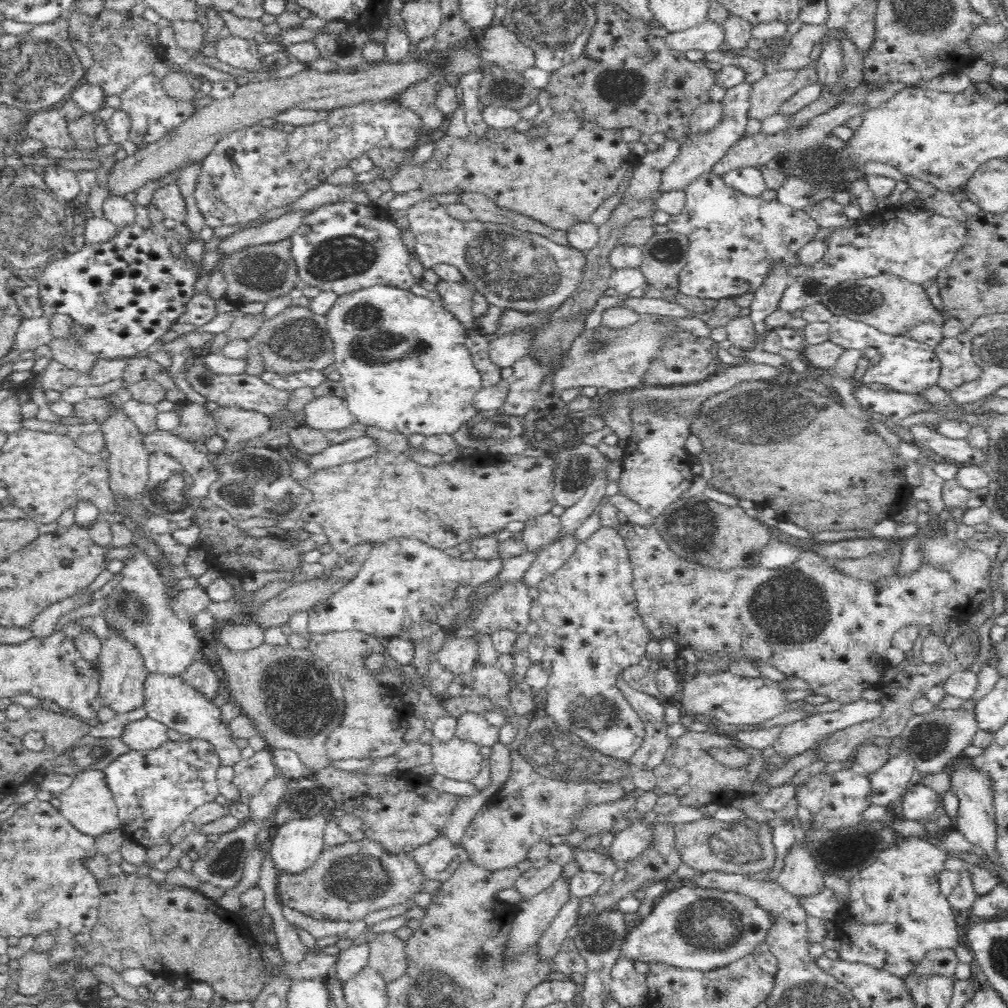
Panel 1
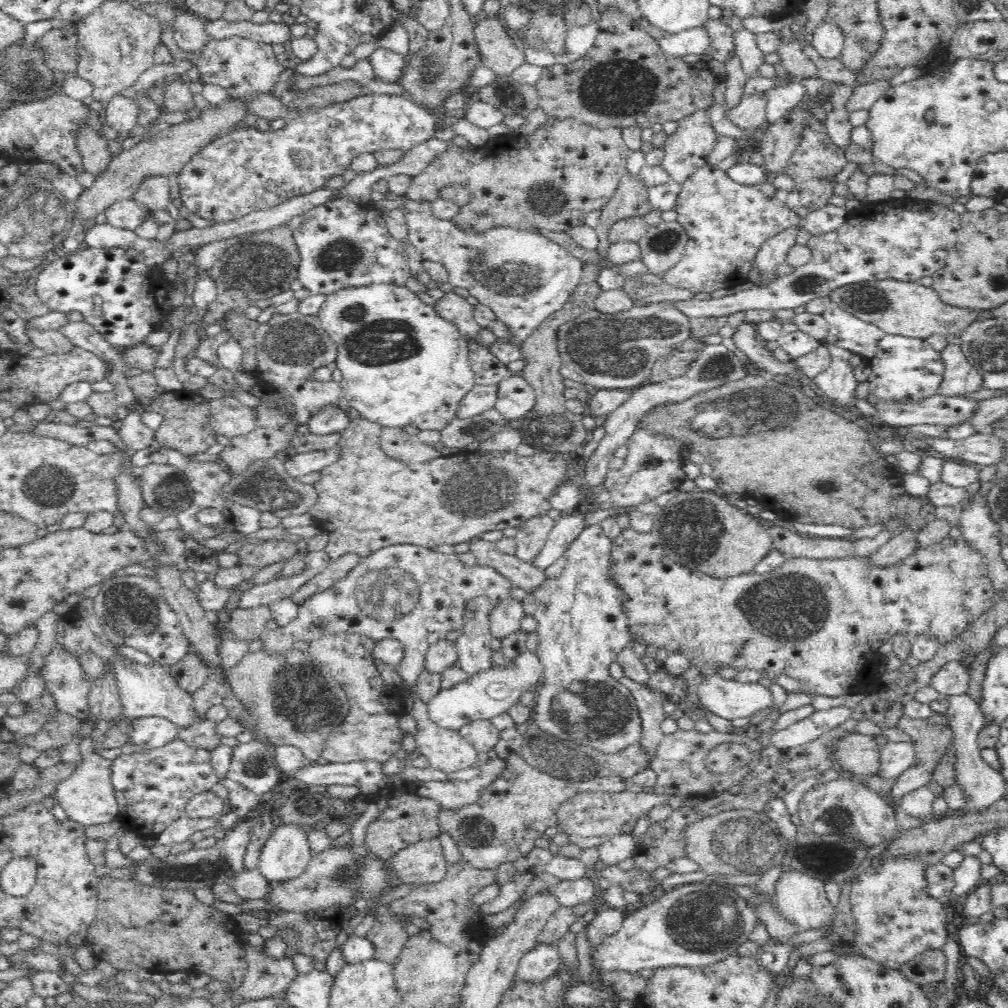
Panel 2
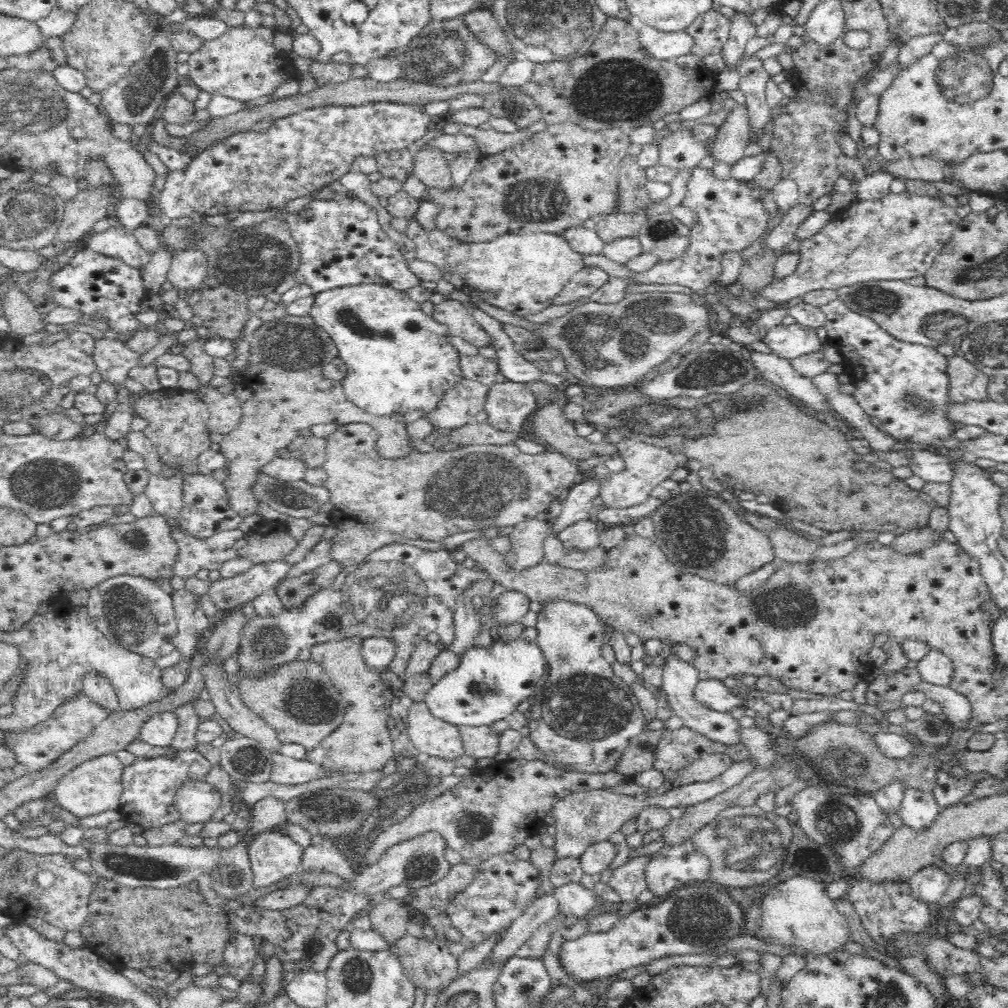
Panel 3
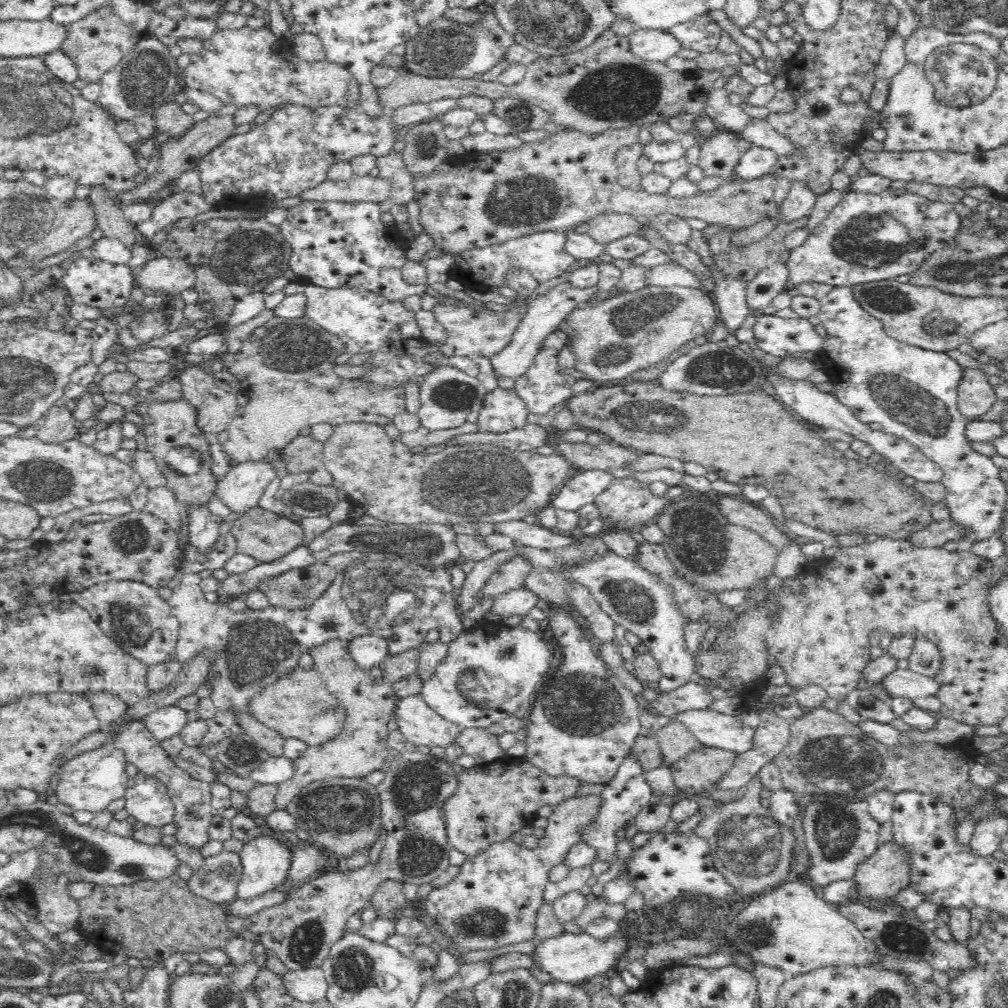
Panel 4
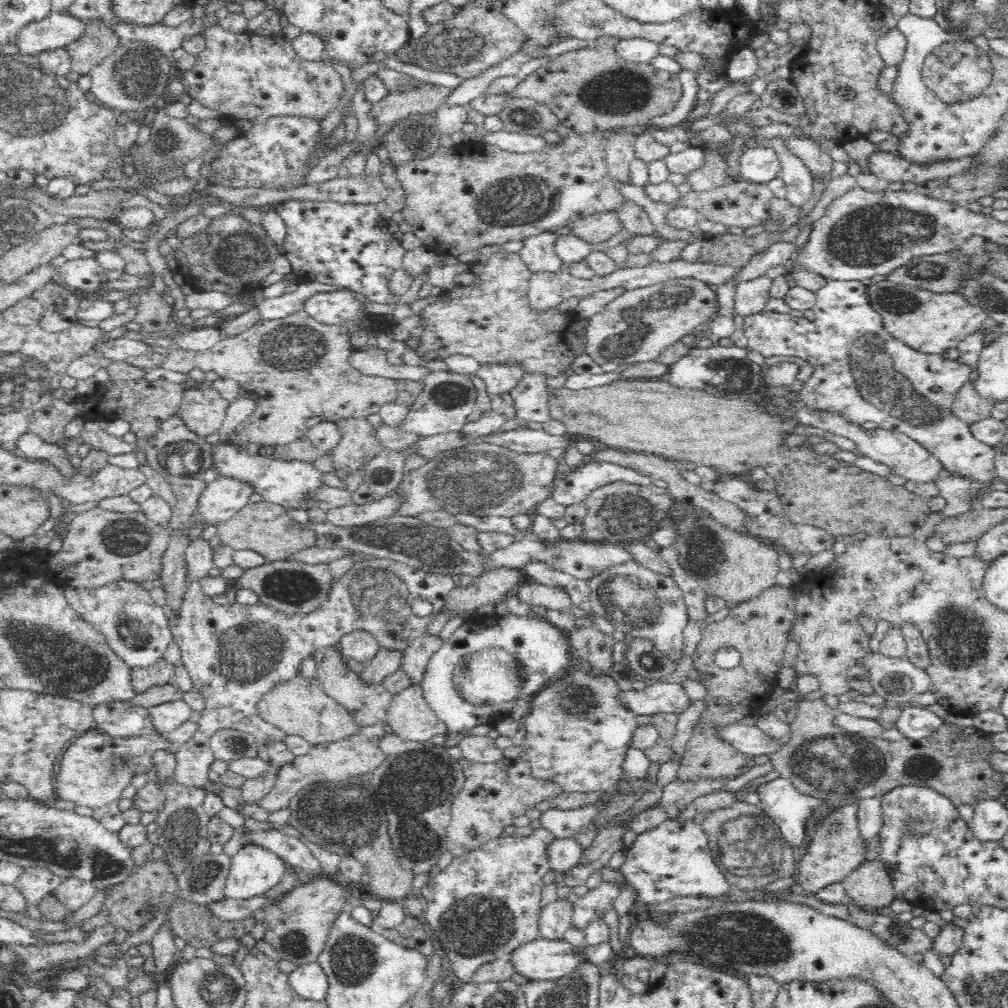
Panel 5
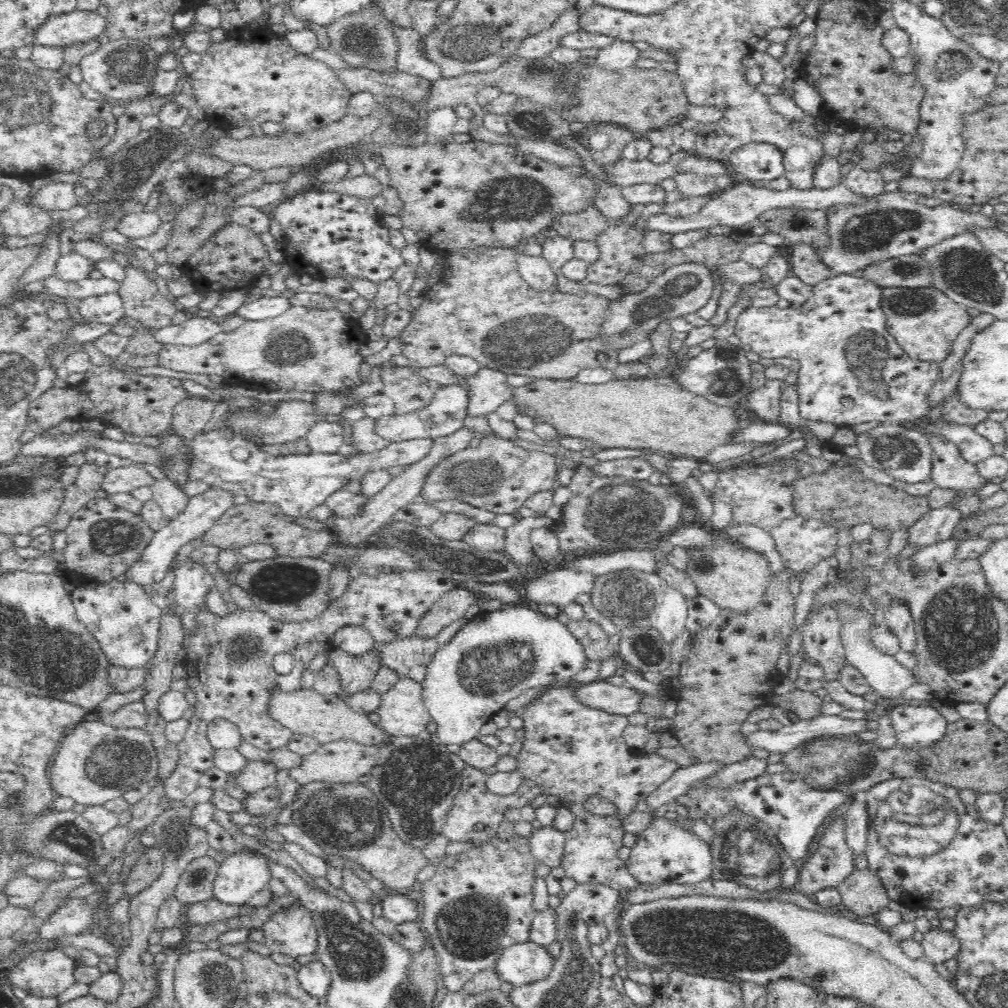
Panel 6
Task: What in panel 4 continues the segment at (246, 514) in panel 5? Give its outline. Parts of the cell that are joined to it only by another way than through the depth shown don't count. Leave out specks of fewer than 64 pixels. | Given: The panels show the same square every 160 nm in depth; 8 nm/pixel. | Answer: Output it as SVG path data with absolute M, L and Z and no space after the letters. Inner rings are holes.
M256 505L233 521L230 533L236 539L237 553L246 554L260 562L273 562L303 546L304 529L299 521L293 521L281 514Z

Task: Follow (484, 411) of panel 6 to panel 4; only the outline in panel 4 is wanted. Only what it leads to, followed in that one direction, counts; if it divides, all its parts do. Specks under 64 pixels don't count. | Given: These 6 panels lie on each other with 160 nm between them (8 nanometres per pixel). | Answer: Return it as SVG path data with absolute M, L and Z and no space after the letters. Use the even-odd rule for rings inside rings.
M560 282L554 288L546 290L544 294L536 296L534 300L527 304L527 311L524 314L522 322L520 322L517 331L514 333L512 342L497 355L492 356L491 363L493 374L498 378L512 378L516 380L520 376L524 376L527 370L532 366L534 358L539 352L539 346L544 342L544 338L550 333L558 330L558 324L564 321L566 316L578 306L584 303L588 298L592 298L596 292L600 291L598 284L591 287L576 287L572 283Z

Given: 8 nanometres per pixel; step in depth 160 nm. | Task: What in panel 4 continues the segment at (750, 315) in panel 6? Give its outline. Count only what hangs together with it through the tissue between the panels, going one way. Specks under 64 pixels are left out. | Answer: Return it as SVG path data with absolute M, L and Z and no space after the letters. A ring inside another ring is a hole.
M833 286L820 300L821 310L820 316L823 318L822 324L826 328L826 336L820 336L818 332L814 331L814 326L804 319L796 316L794 318L782 318L781 316L776 316L775 314L770 314L766 312L761 312L755 314L756 324L752 328L755 336L755 346L772 354L776 357L790 357L796 352L817 352L818 353L818 363L819 367L823 368L828 374L830 384L832 384L831 396L841 404L844 404L851 412L852 415L856 416L858 420L862 423L876 423L883 427L883 431L894 434L896 437L908 440L912 445L916 446L922 453L925 454L927 458L930 458L940 469L943 471L943 476L941 478L942 485L945 486L946 494L945 501L950 507L950 516L954 519L956 525L960 524L966 528L969 532L967 543L974 544L978 540L984 540L984 538L991 538L996 535L996 530L1000 524L1002 524L1003 516L1005 515L1006 509L1006 488L1005 482L1000 479L1000 470L996 467L993 459L986 454L980 454L976 452L972 446L970 446L970 440L967 438L967 421L964 416L959 412L957 408L958 402L958 387L961 383L962 376L964 376L965 368L962 367L958 362L952 359L946 352L934 352L926 350L920 347L915 347L909 344L903 344L899 340L892 338L885 331L882 321L874 318L862 305L858 303L856 297L854 296L853 286Z

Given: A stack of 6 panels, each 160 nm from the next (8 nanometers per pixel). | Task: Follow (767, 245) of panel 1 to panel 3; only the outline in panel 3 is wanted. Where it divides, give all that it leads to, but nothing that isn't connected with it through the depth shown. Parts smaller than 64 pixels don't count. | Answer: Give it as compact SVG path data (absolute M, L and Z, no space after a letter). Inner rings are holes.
M696 166L686 184L686 192L681 202L698 214L697 223L692 228L689 246L679 260L660 261L644 272L630 271L629 283L637 284L679 284L695 292L709 290L710 284L720 278L722 258L726 252L742 252L753 242L758 241L764 232L771 215L751 190L750 184L734 177L716 180L711 169Z

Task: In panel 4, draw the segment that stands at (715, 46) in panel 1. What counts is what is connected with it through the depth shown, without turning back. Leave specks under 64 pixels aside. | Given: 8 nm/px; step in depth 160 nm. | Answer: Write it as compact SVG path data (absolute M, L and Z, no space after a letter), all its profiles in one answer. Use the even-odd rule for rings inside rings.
M637 28L629 36L629 51L634 57L654 63L664 63L680 50L680 43L660 29Z

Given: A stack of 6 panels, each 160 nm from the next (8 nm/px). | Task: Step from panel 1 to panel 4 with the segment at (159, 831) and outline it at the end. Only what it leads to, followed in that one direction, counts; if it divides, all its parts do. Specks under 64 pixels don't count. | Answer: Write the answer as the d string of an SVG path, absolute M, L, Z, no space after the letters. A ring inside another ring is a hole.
M138 771L135 776L129 777L124 798L125 809L144 825L163 827L166 824L171 824L174 814L173 802L168 794L167 786L158 778Z

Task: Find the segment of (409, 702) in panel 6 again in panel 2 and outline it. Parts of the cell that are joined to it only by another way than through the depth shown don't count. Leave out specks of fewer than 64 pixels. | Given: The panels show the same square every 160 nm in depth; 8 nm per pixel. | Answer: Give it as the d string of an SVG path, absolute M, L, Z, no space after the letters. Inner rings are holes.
M416 687L412 688L412 714L416 718L415 742L430 764L450 774L474 766L480 753L459 730L445 729L430 719L427 703L418 700Z

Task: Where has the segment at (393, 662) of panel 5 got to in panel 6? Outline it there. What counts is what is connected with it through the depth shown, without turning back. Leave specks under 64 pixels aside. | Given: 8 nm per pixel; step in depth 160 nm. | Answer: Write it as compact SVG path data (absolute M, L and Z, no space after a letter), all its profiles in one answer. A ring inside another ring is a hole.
M331 647L328 662L338 671L342 692L337 697L354 695L366 691L381 664L371 650L363 655L354 656L346 651Z

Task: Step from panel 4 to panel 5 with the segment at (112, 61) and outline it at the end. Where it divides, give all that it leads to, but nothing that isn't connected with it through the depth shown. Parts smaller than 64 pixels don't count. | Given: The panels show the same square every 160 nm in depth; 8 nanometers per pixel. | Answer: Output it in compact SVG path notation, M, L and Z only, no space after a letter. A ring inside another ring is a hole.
M91 21L90 31L82 34L76 42L65 47L70 56L70 80L90 74L90 70L102 62L119 45L119 35L110 26Z

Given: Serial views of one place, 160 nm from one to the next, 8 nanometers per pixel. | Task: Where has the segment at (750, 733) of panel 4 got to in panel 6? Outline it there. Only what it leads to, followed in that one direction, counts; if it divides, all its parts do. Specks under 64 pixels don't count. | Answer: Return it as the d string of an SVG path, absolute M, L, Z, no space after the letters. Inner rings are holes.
M818 715L814 718L804 720L800 718L798 722L783 725L778 730L758 730L752 732L745 737L746 742L752 747L758 747L771 753L783 754L794 750L799 744L808 742L814 738L820 737L842 737L845 735L856 735L867 729L867 721L863 718L846 719L838 715L822 716Z

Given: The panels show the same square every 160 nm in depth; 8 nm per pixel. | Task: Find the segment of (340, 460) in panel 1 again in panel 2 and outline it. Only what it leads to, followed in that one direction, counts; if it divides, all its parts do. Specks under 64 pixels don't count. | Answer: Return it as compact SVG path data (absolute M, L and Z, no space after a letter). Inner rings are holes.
M336 446L328 451L313 451L294 454L290 460L284 461L284 471L288 477L298 479L312 472L320 472L328 464L338 460L340 447Z

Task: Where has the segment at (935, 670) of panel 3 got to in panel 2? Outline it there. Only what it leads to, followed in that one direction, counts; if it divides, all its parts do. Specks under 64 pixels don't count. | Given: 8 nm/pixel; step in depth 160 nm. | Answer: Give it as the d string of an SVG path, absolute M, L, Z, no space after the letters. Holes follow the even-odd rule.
M956 659L945 662L930 680L930 687L940 695L959 695L969 690L970 675L965 665Z

